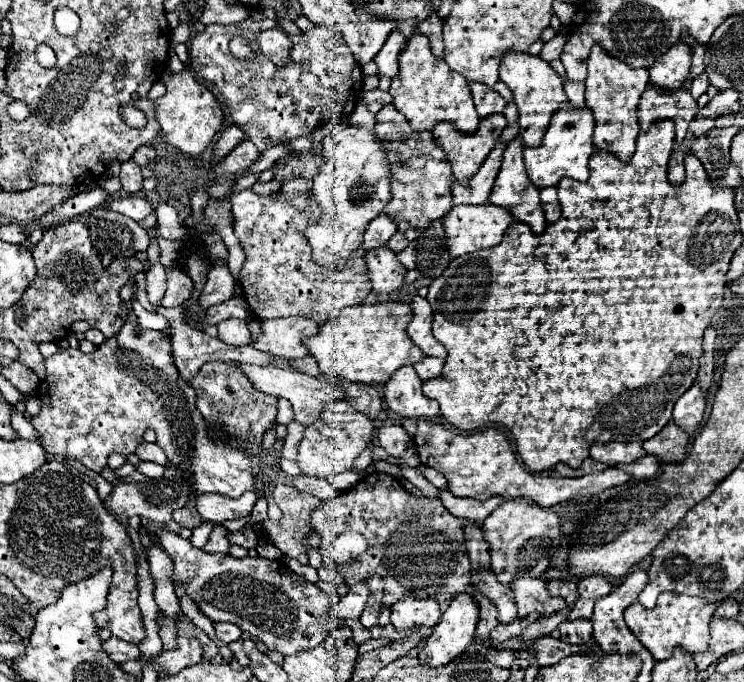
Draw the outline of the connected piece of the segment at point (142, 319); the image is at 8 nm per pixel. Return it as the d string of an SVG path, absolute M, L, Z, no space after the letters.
M132 300L132 308L134 308L134 314L138 318L138 324L142 324L142 328L152 328L152 330L168 328L168 320L164 316L144 310L136 300Z

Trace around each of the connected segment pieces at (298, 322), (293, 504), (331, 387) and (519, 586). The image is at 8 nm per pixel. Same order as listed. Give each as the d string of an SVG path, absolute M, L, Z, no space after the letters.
M274 318L260 322L262 334L252 342L262 352L288 358L306 358L310 352L302 344L304 338L318 332L318 324L308 318Z
M278 482L272 486L272 498L278 504L278 508L282 510L282 518L280 520L270 520L270 518L262 520L262 532L282 552L282 556L296 558L300 564L308 564L306 540L308 540L308 532L310 532L310 512L320 504L320 500L310 494L302 494L294 486L288 486L284 482Z
M232 362L232 366L236 366L246 378L248 382L262 394L272 394L272 396L278 396L278 398L286 398L292 402L292 408L294 408L294 418L308 426L312 424L318 414L322 412L324 404L330 404L334 400L340 400L344 398L344 394L338 390L338 386L334 382L324 382L324 380L318 380L318 378L312 378L308 374L300 374L300 372L290 372L290 370L282 370L282 368L272 368L272 366L254 366L254 364L236 364Z
M532 576L516 578L512 580L510 588L516 594L516 606L520 618L526 618L530 612L538 612L544 616L566 608L566 602L562 598L550 596L550 592L546 590L546 582L540 578L532 578Z

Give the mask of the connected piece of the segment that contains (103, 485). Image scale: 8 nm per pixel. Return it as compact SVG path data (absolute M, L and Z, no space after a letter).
M82 470L82 472L84 472L84 474L88 474L88 476L92 476L92 478L96 481L98 497L104 502L106 496L108 496L108 494L112 491L112 485L106 482L106 480L104 480L104 478L102 478L102 476L98 473L90 472L90 470Z

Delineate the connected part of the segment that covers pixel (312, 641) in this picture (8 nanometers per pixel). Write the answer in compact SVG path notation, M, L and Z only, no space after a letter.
M138 530L142 550L148 552L148 544L160 544L174 562L174 586L182 586L186 596L194 600L198 610L216 622L232 622L244 632L262 640L268 650L276 650L284 656L308 650L320 644L334 628L338 620L330 616L330 594L322 592L302 576L294 574L286 564L266 558L234 558L230 554L208 554L180 534L160 530Z

